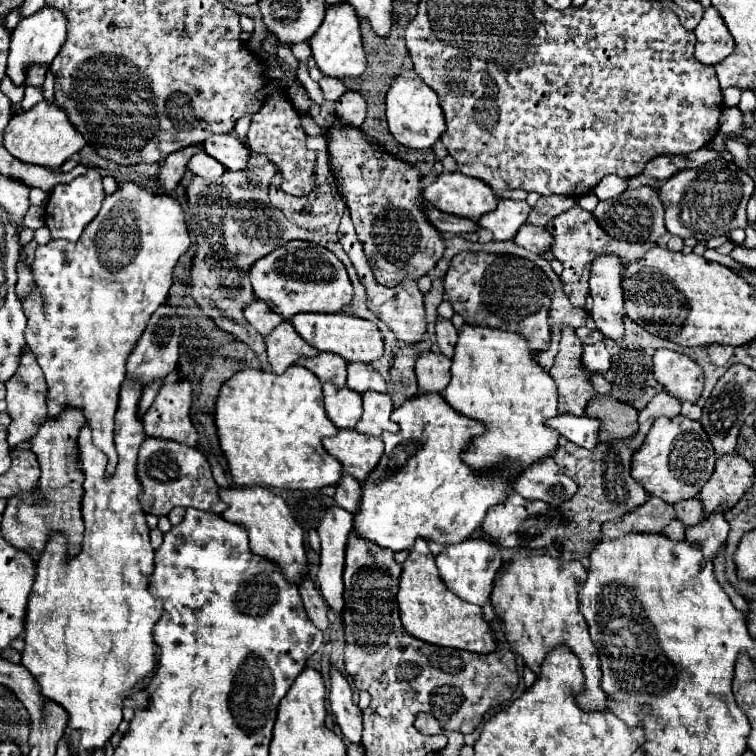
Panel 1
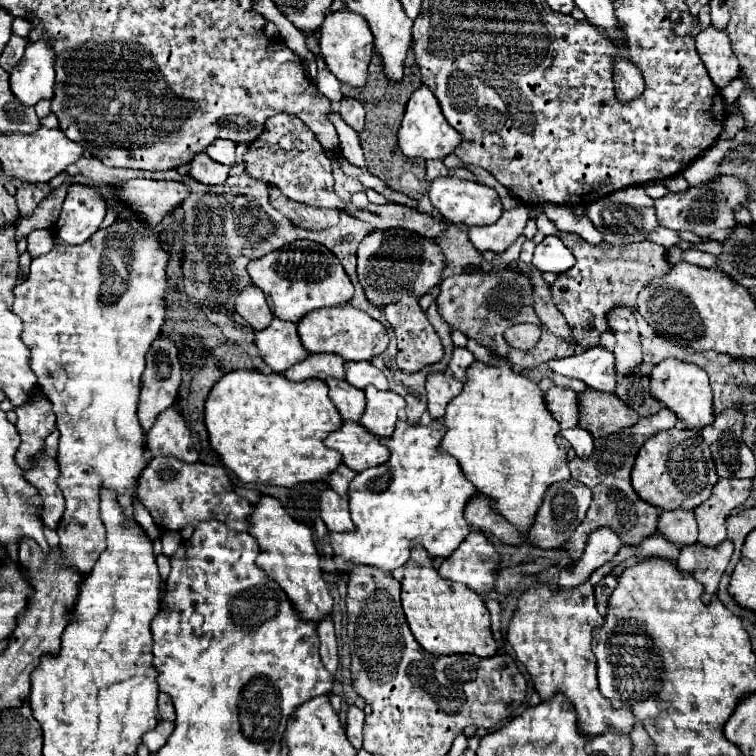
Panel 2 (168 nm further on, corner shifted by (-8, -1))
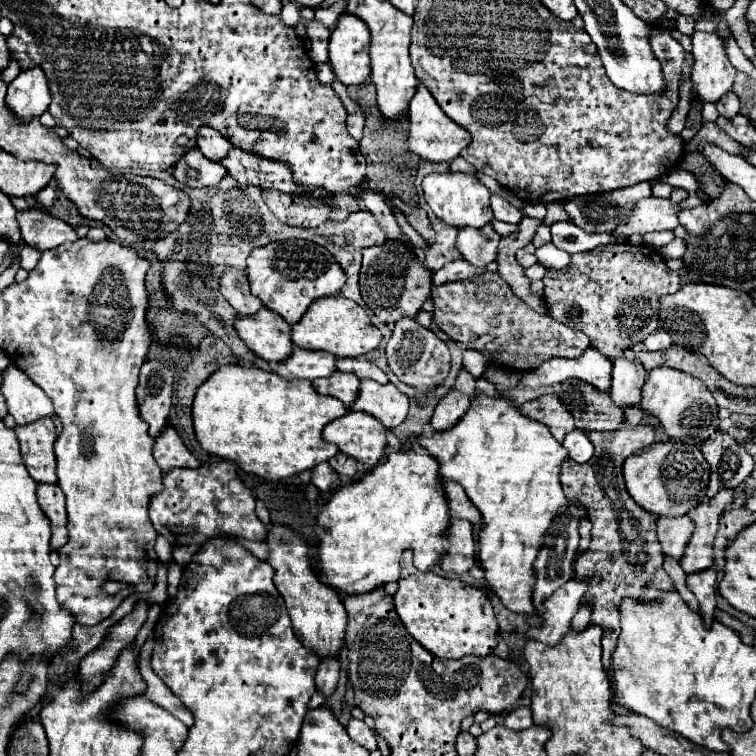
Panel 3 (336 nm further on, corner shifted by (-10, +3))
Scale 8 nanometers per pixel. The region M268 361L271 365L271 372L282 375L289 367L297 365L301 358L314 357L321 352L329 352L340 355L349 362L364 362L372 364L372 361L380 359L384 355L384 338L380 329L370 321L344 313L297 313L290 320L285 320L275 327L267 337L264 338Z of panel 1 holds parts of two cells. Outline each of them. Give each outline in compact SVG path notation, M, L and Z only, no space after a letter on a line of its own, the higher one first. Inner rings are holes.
M297 313L290 319L290 323L308 345L315 347L317 351L340 355L346 361L372 364L372 361L384 355L385 342L380 329L373 322L353 314Z
M285 320L264 338L271 372L282 375L289 367L297 365L301 358L314 357L321 353L311 347L294 329L290 320Z

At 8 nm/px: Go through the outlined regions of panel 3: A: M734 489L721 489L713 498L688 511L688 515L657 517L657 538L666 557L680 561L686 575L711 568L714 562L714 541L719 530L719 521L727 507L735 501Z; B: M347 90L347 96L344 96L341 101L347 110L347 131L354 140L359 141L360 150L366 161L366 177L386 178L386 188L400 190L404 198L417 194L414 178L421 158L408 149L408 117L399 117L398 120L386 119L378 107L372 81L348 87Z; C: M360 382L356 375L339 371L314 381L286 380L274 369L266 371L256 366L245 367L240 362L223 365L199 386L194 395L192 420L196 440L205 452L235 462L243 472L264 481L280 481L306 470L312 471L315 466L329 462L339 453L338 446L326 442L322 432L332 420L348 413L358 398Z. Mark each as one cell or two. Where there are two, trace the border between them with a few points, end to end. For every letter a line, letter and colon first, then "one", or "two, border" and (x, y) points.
A: two, border (689, 515), (694, 523), (694, 528), (680, 560)
B: two, border (347, 96), (351, 97), (362, 108), (364, 114), (363, 130), (359, 141)
C: two, border (312, 381), (313, 387), (319, 393), (337, 397), (348, 409)

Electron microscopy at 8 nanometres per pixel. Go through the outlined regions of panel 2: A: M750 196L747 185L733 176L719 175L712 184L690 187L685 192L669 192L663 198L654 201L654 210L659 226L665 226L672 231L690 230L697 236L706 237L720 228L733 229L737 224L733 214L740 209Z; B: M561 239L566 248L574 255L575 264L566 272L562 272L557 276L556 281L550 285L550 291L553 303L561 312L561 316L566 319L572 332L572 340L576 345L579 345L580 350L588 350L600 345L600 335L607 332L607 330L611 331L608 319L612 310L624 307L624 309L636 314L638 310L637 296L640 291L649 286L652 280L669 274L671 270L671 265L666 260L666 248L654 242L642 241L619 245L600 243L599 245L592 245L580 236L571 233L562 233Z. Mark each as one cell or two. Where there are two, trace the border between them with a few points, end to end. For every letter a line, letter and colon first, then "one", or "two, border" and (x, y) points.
A: one
B: one

